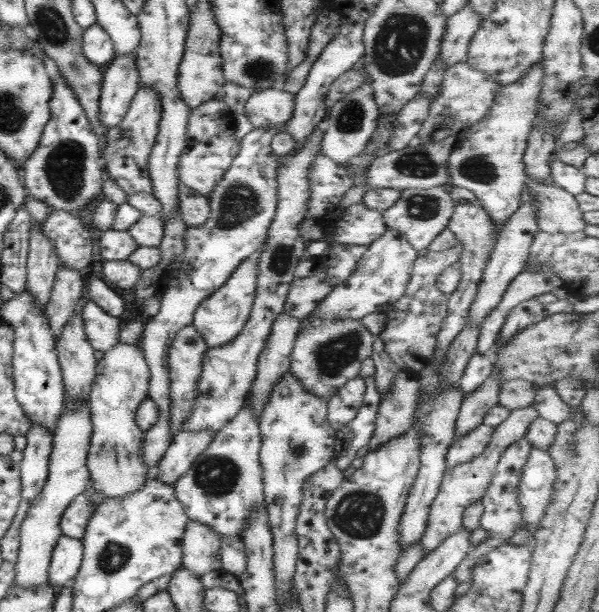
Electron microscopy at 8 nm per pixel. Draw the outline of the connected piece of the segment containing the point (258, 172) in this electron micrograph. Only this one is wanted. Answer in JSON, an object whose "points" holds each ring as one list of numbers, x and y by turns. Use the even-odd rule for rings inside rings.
{"points":[[263,127,252,129,241,138,238,154,233,158,232,164,223,173,221,181,215,185,215,189,207,195,210,213,208,219,199,226,187,226,184,232,184,249,181,254,181,263,175,272,167,280,167,288,159,293,160,301,157,314,143,325,140,332,139,345,143,353,144,361,148,366,150,374,148,382,147,398,155,404,158,411,158,419,149,430,143,432,141,445,141,458,144,460,148,470,155,467,159,459,163,456,165,449,171,442,173,434,169,432,169,408,171,399,169,398,169,377,167,370,167,350,170,342,177,332,184,326,191,324,192,314,197,305,207,298,214,290,217,290,228,278,233,270,241,264,247,256,253,255,266,239,267,229,273,218,277,206,276,169,278,168,278,158,271,153,270,140,279,132,279,127]]}

